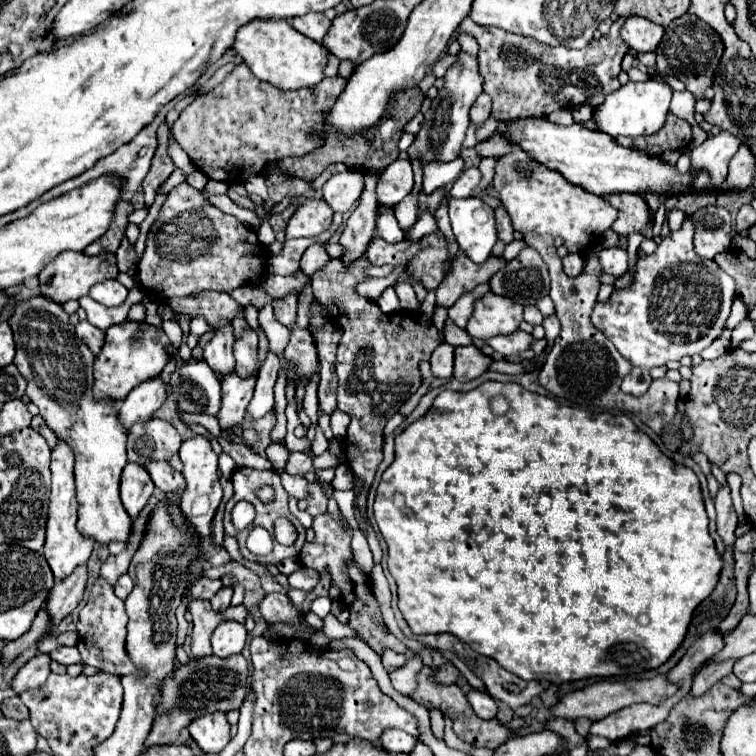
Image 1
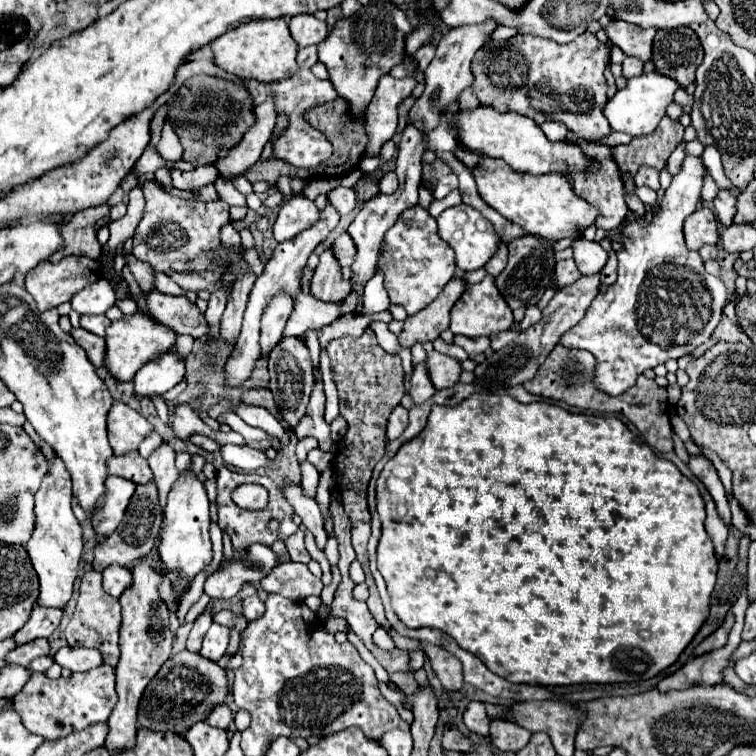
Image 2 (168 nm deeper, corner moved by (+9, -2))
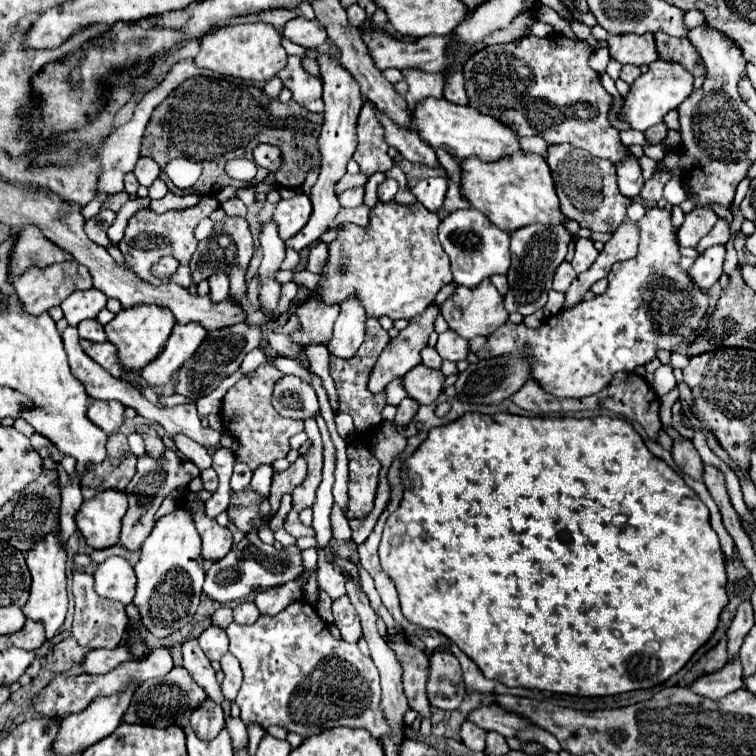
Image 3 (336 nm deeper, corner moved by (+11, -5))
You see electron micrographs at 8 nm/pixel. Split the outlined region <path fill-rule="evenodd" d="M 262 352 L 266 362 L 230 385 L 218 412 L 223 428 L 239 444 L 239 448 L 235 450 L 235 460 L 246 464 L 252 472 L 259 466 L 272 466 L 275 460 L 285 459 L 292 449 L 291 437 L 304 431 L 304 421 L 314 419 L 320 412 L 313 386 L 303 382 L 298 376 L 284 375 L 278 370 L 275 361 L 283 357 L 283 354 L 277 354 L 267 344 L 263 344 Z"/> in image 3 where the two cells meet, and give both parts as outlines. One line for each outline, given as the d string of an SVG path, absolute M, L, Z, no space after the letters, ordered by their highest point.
M263 344L262 352L266 357L266 362L248 375L243 375L238 382L230 385L225 397L221 401L221 424L233 439L239 444L235 450L235 460L238 463L246 464L250 471L262 465L272 466L275 460L285 459L288 452L292 449L290 439L296 434L304 431L304 421L280 416L276 408L272 407L272 395L277 381L284 377L276 366L276 359L283 357L277 354L271 346Z
M284 375L274 388L272 407L280 416L303 421L314 419L320 412L320 406L313 389L298 376Z

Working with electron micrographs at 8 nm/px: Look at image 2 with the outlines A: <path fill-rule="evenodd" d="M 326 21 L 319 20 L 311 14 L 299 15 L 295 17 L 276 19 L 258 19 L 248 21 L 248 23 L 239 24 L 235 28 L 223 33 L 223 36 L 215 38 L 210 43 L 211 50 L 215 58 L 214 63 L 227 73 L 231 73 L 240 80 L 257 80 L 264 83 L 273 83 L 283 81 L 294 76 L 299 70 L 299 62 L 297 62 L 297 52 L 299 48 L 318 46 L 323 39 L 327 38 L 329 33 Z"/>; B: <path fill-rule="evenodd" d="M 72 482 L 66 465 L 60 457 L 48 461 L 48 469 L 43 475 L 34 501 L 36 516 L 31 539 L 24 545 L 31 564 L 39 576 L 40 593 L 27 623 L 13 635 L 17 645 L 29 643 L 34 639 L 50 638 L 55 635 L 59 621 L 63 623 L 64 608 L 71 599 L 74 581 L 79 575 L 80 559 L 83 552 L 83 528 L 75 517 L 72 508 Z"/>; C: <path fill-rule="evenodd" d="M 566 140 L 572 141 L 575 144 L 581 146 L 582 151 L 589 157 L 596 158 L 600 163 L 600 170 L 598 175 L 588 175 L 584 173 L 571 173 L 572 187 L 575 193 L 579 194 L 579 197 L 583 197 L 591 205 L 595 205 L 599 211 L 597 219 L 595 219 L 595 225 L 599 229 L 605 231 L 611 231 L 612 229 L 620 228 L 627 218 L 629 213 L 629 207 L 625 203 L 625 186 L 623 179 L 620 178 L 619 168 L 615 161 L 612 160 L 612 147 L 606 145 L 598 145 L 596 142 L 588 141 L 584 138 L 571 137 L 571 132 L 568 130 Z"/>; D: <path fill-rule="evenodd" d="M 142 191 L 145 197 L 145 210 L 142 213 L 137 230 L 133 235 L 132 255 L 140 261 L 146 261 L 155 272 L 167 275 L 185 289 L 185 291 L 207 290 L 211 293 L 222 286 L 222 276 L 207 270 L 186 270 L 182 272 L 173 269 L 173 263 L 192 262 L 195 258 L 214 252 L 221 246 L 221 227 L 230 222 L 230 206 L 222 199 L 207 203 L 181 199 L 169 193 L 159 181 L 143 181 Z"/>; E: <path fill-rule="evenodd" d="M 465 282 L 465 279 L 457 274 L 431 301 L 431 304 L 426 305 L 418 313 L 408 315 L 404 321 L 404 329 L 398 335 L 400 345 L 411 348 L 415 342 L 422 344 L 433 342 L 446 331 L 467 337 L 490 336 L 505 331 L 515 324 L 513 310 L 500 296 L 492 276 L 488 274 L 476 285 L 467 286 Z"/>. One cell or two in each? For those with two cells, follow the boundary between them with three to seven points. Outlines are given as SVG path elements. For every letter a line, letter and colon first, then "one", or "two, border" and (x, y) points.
A: two, border (287, 19), (288, 31), (299, 47)
B: two, border (36, 604), (50, 607), (63, 609)
C: one
D: one
E: two, border (467, 286), (450, 309), (449, 330)

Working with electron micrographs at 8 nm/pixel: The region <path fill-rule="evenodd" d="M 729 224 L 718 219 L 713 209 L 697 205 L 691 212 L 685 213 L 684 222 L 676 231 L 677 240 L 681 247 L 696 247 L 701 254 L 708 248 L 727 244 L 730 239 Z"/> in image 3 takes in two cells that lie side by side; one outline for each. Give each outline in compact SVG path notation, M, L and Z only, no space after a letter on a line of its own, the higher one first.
M695 206L691 212L685 213L684 222L676 231L680 246L696 247L718 221L713 209L705 206Z
M718 219L712 230L697 243L697 252L701 254L705 252L705 250L708 250L708 248L716 247L716 245L726 245L730 239L729 224L730 223L727 223L726 220Z

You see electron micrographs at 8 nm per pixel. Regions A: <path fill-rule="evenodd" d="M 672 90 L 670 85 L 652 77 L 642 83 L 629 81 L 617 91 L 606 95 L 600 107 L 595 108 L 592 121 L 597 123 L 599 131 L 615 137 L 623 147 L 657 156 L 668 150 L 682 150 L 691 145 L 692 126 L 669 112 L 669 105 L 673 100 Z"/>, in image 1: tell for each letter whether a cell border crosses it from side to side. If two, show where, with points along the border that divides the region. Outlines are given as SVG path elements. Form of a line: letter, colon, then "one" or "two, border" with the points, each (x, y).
A: two, border (669, 112), (662, 126), (654, 133), (635, 137), (619, 135), (616, 139)

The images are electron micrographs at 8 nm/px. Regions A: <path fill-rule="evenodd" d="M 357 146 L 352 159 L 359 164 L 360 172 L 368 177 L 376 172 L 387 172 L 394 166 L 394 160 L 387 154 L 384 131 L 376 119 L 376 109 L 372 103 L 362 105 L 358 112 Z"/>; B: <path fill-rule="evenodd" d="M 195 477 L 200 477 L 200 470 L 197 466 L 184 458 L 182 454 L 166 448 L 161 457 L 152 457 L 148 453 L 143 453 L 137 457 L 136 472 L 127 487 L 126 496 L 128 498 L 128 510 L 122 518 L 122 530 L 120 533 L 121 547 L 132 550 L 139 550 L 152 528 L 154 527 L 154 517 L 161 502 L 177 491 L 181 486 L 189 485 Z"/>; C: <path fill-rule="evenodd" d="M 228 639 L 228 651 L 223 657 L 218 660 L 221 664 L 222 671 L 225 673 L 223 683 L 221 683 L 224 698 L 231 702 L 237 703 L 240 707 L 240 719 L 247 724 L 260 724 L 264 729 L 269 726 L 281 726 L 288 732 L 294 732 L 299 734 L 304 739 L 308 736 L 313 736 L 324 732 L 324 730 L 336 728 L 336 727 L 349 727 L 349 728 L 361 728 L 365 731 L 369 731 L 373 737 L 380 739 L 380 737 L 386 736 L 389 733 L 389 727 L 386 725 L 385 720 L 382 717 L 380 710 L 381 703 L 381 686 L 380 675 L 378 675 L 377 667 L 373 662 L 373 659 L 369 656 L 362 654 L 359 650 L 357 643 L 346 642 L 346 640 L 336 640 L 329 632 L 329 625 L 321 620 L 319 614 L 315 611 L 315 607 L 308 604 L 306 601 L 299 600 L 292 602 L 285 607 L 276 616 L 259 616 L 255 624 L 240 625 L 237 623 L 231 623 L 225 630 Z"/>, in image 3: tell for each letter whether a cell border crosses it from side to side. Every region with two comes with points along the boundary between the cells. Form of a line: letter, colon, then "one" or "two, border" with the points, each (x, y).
A: one
B: one
C: two, border (227, 651), (238, 661), (242, 673), (241, 684), (234, 698), (235, 700)

